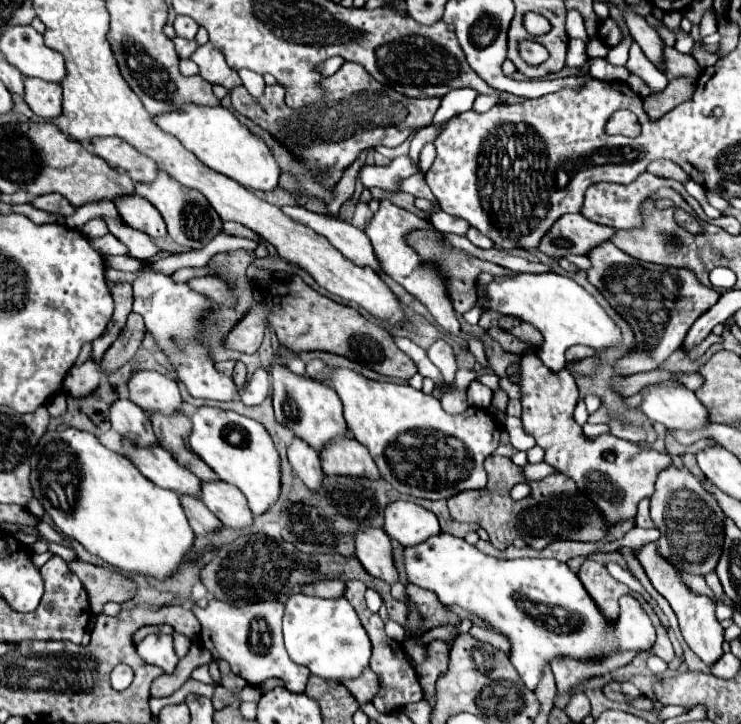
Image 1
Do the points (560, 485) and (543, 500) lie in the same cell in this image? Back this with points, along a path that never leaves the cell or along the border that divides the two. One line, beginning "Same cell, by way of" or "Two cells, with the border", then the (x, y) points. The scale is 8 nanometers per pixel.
Same cell, by way of (552, 495)

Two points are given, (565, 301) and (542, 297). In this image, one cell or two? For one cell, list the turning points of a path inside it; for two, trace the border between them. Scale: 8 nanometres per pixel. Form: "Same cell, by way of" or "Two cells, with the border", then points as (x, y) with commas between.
Same cell, by way of (554, 304)

